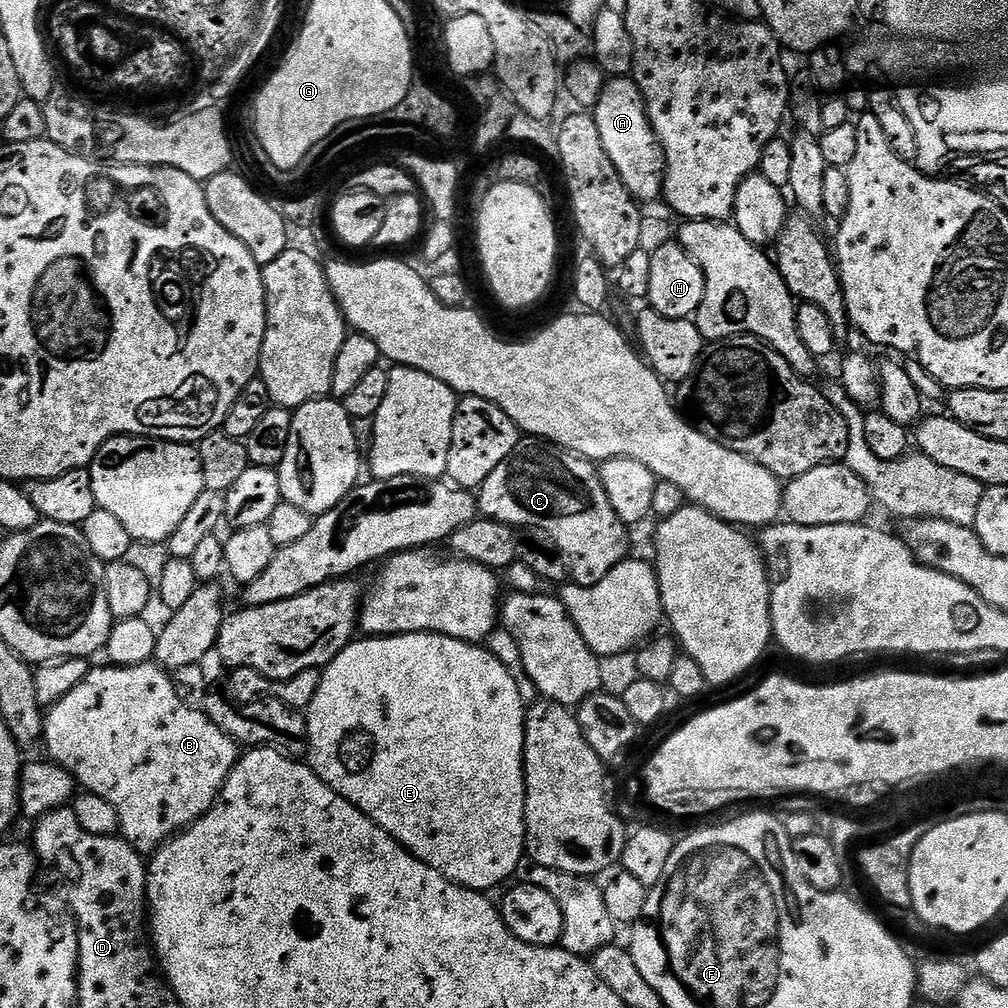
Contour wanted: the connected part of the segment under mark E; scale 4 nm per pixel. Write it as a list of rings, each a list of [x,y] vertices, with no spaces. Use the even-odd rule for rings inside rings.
[[[407,632],[401,636],[356,638],[347,644],[321,671],[318,694],[306,709],[308,722],[307,763],[313,772],[337,792],[346,802],[362,810],[382,830],[389,832],[403,848],[428,864],[453,884],[461,888],[489,890],[495,884],[515,873],[521,857],[525,855],[524,815],[526,790],[524,789],[524,721],[526,706],[518,694],[518,686],[498,658],[480,644],[467,644],[437,632]]]

